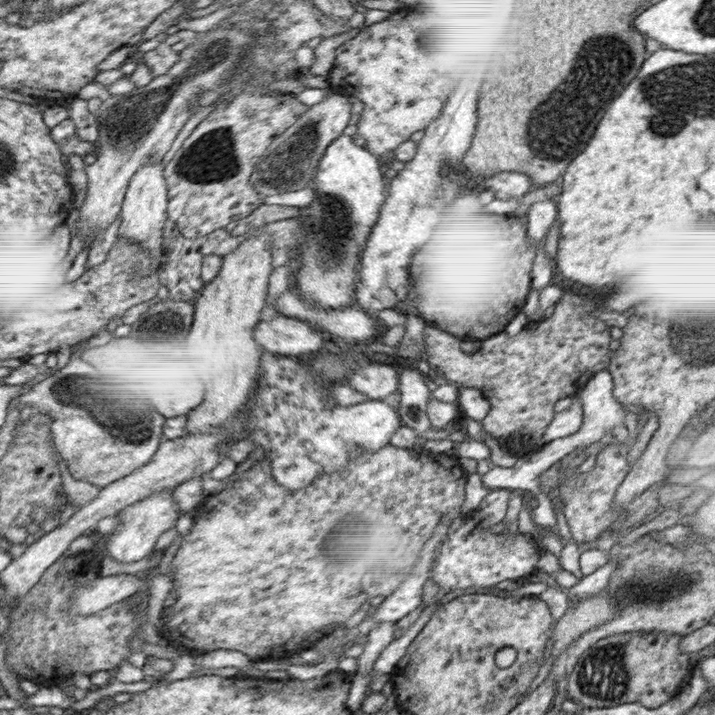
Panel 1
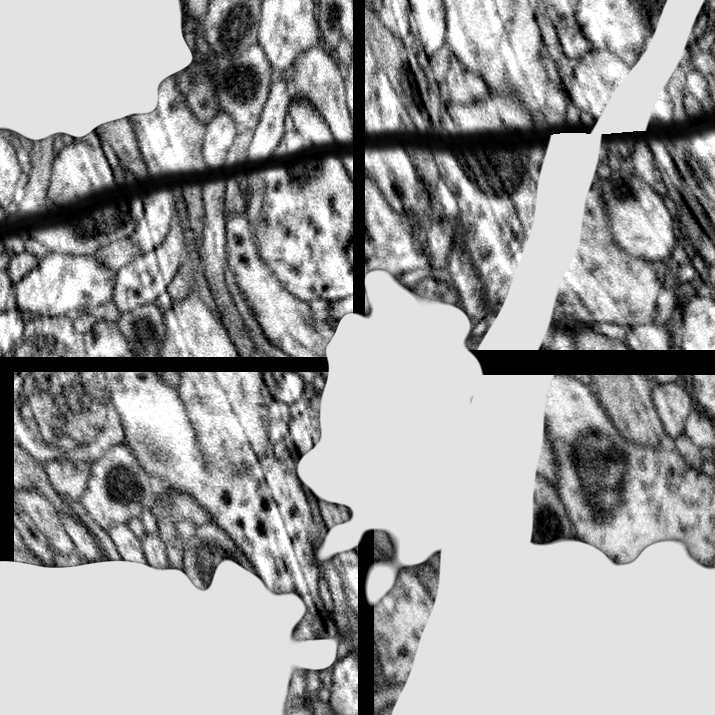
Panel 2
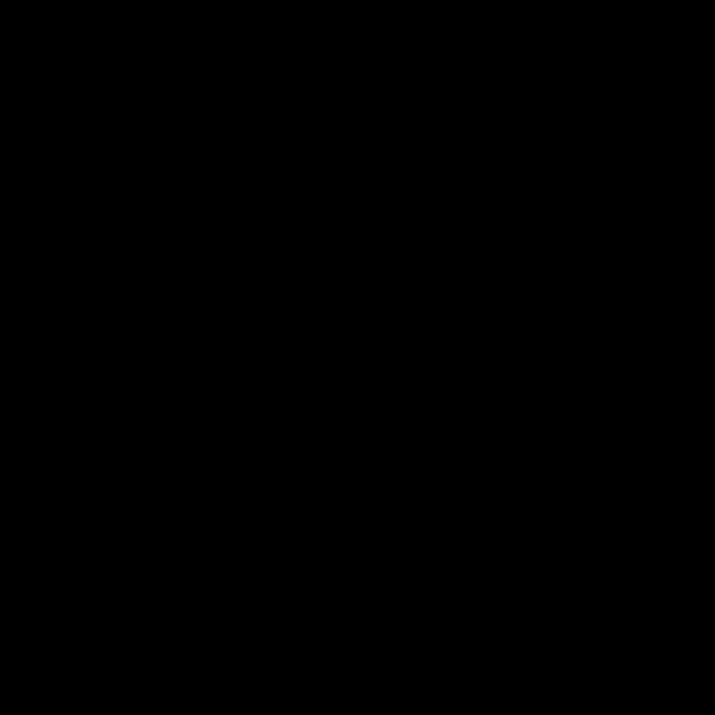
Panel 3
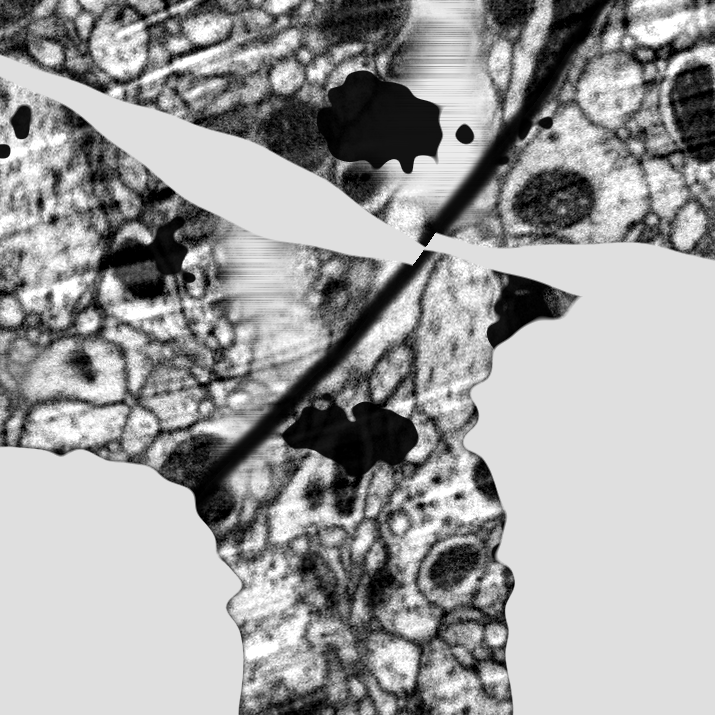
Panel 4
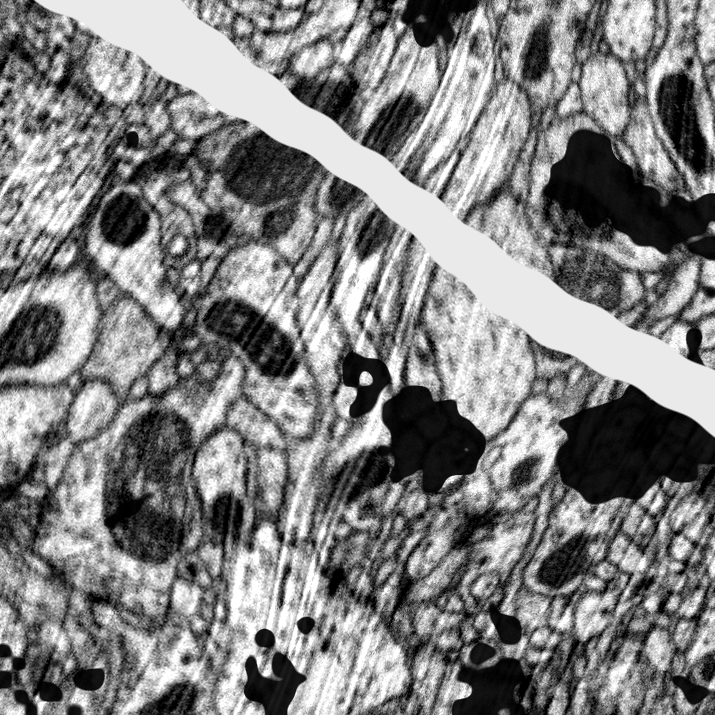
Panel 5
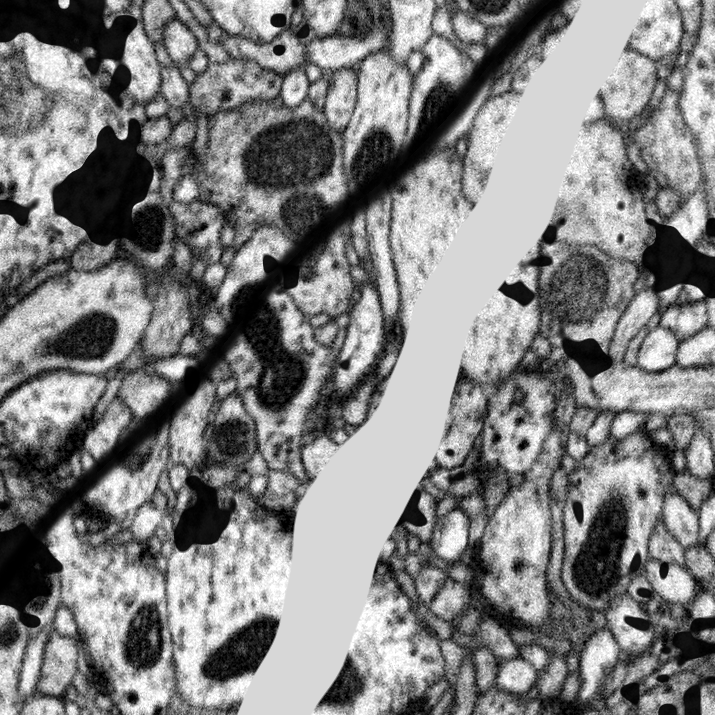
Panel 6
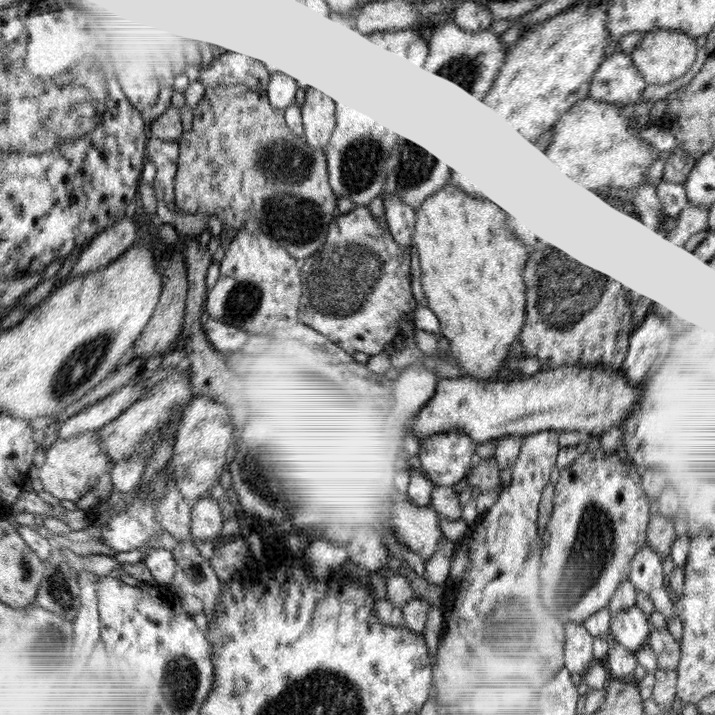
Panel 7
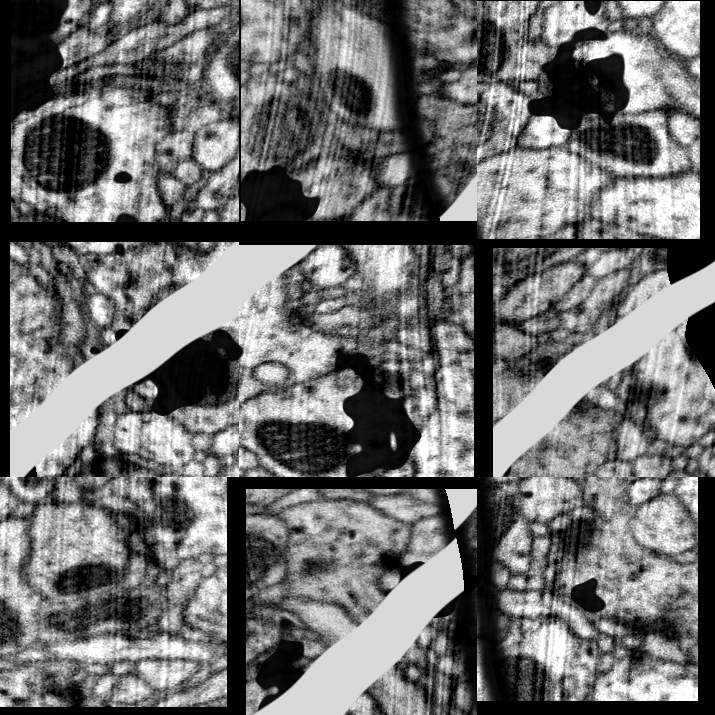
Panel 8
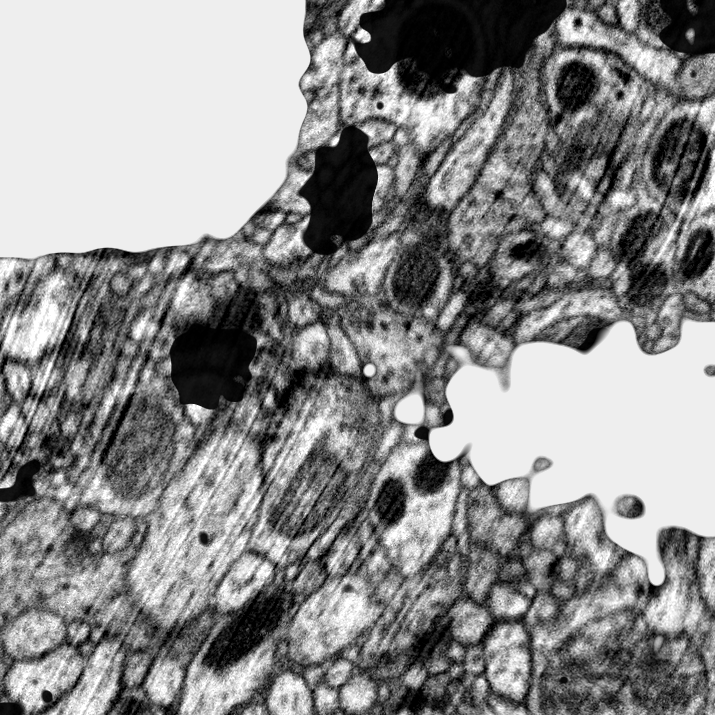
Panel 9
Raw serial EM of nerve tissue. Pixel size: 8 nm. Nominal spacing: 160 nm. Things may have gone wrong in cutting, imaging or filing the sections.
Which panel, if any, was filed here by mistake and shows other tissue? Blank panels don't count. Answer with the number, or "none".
1

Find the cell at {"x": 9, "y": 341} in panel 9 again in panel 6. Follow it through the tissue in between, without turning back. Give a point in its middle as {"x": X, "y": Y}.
{"x": 660, "y": 349}

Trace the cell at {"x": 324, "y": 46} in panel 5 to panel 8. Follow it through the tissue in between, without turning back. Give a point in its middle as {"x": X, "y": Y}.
{"x": 615, "y": 476}

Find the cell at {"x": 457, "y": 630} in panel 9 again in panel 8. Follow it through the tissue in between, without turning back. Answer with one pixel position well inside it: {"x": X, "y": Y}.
{"x": 510, "y": 343}

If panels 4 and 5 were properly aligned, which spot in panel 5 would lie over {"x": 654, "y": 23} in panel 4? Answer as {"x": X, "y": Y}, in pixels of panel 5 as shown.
{"x": 631, "y": 40}

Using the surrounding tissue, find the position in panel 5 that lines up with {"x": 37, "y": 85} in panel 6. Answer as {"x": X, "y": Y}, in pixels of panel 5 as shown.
{"x": 32, "y": 99}

